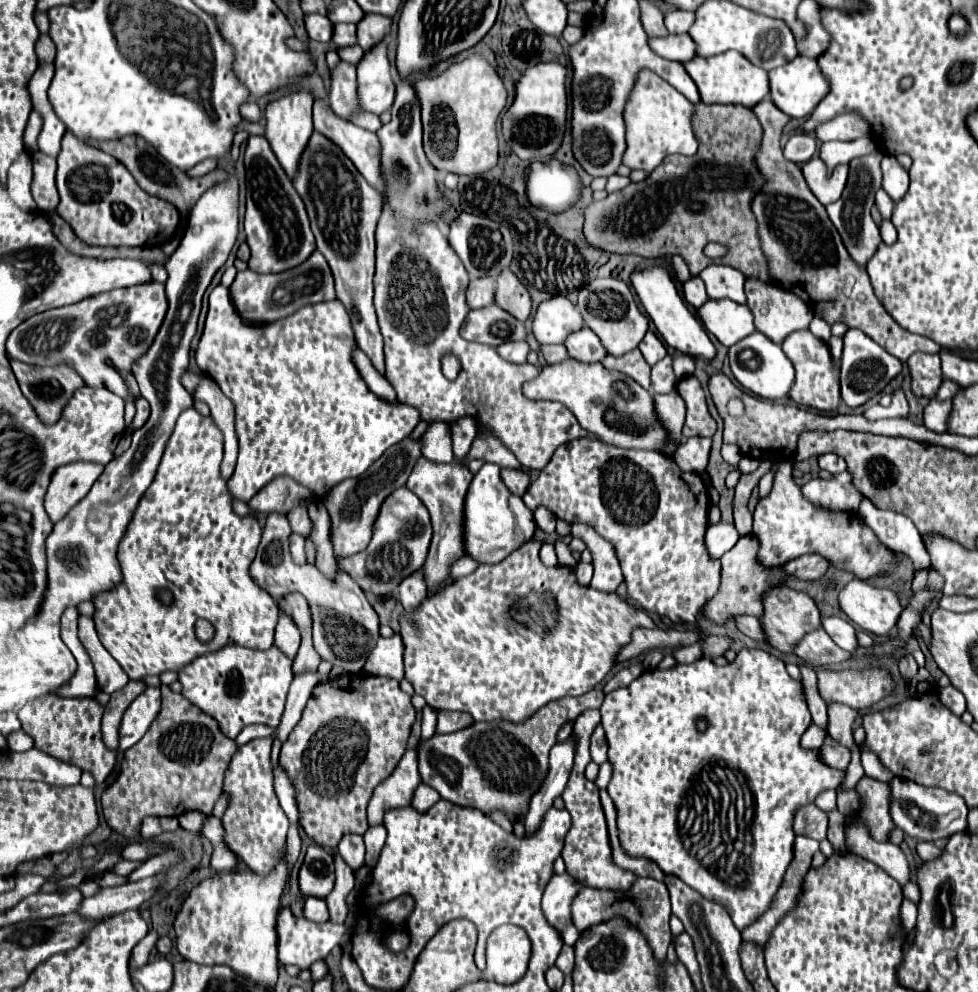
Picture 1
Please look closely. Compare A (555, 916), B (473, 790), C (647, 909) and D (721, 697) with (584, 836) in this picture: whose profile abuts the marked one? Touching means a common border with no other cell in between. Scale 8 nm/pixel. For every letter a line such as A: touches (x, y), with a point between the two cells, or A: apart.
A: touches (575, 878)
B: touches (584, 711)
C: touches (610, 890)
D: touches (600, 715)

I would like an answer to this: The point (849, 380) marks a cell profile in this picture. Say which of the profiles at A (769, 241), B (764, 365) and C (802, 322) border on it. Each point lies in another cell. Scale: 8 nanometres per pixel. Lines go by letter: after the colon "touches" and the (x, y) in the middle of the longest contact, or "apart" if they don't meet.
A: touches (878, 343)
B: apart
C: apart

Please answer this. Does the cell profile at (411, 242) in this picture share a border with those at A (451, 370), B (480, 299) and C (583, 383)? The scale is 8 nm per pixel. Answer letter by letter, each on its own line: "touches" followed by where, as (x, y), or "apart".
A: touches (458, 367)
B: touches (466, 295)
C: touches (576, 418)

